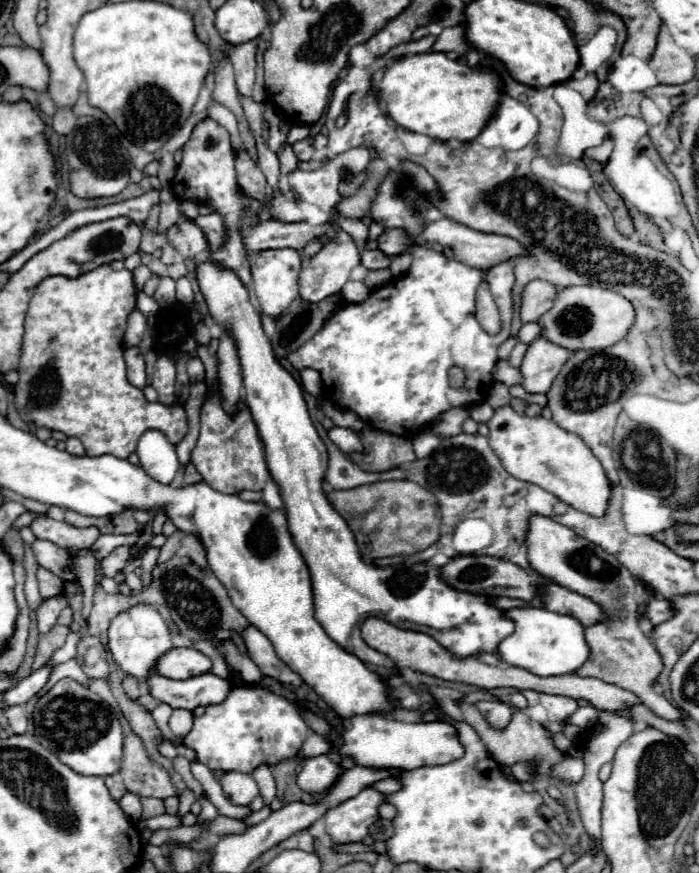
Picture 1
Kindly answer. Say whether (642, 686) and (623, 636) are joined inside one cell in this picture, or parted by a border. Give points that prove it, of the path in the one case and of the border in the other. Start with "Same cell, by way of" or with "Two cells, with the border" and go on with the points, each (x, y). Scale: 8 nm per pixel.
Same cell, by way of (644, 659), (638, 638)

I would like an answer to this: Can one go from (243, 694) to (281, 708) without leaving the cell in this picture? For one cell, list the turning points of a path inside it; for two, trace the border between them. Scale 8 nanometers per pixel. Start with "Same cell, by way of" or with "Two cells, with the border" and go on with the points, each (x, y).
Same cell, by way of (264, 707)

